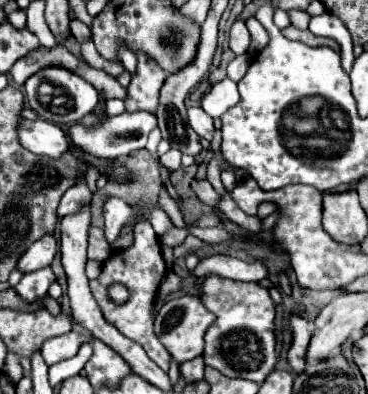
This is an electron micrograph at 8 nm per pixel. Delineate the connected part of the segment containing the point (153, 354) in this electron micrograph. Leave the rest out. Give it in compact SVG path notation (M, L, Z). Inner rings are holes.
M139 222L135 226L135 244L115 256L111 256L105 264L103 264L103 272L109 272L109 280L103 282L101 278L91 280L91 292L105 316L107 322L111 322L121 334L125 334L127 338L135 340L139 346L143 346L143 350L147 352L147 356L165 372L169 372L171 366L171 356L167 354L167 350L163 350L163 346L159 346L159 340L155 338L153 332L153 320L155 320L155 300L157 300L157 290L159 284L165 276L165 260L161 256L161 244L155 236L155 230L149 222ZM111 282L121 282L129 288L129 302L125 306L115 306L109 298L107 298L107 284Z

